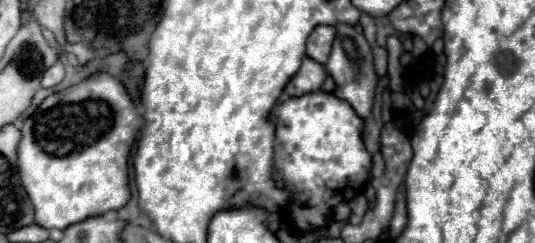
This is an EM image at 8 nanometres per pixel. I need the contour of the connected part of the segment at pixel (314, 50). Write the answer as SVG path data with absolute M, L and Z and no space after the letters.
M330 25L316 27L306 41L306 55L324 65L332 49L332 39L334 39L334 27Z

